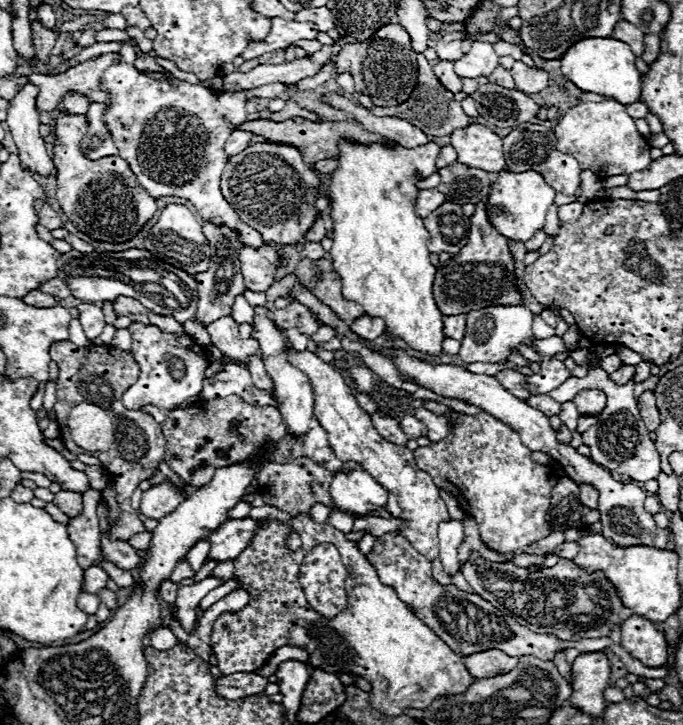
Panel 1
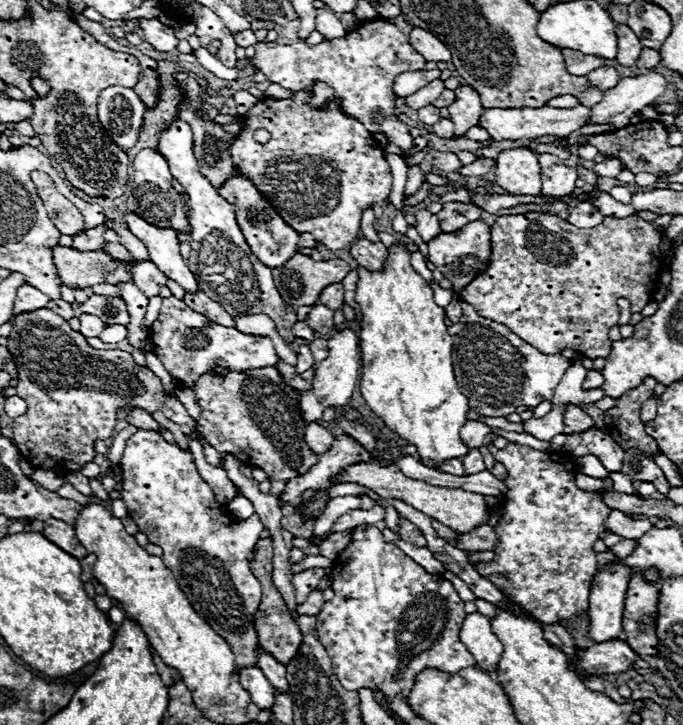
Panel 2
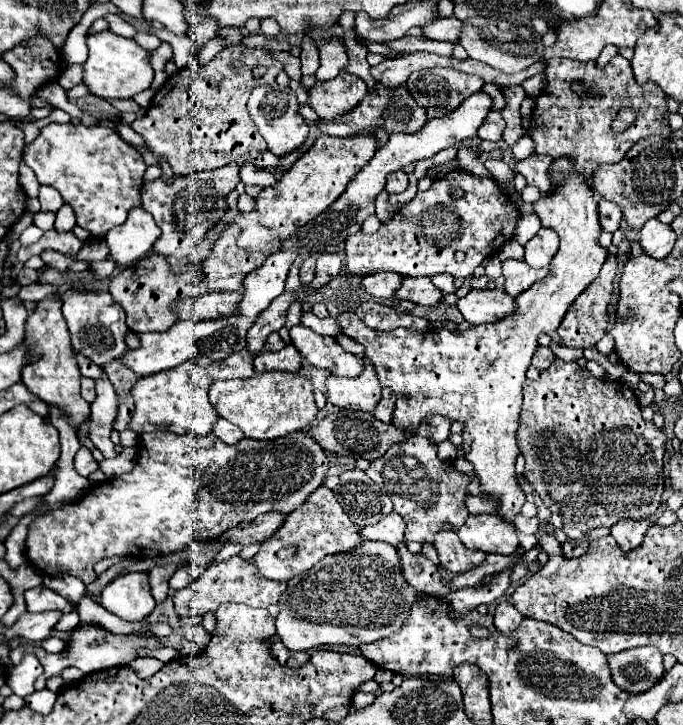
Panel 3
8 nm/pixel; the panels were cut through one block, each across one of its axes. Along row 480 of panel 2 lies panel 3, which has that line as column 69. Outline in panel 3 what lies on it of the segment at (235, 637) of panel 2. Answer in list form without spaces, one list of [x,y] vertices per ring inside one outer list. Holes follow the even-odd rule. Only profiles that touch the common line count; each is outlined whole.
[[[48,124],[40,130],[40,136],[26,146],[24,150],[24,162],[34,170],[38,182],[42,186],[52,186],[60,192],[62,200],[74,208],[78,226],[92,232],[96,238],[104,238],[110,228],[126,222],[128,212],[134,206],[140,206],[140,190],[144,182],[146,162],[142,154],[124,142],[114,128],[96,124],[96,126],[84,126],[84,124]]]

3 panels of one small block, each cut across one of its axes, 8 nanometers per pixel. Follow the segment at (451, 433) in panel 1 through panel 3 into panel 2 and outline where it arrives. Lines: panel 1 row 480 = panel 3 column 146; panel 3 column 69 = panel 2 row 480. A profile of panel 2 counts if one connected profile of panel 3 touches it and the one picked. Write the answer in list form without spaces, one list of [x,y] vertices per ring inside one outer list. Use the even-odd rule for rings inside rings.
[[[508,442],[502,450],[492,448],[496,462],[504,464],[508,470],[508,478],[504,480],[508,486],[506,502],[504,502],[504,516],[494,526],[500,536],[500,542],[494,548],[496,558],[492,562],[476,564],[476,570],[490,578],[494,586],[498,586],[504,594],[508,594],[516,604],[520,604],[526,612],[530,612],[538,622],[550,626],[560,624],[564,620],[572,620],[576,616],[586,616],[588,612],[588,592],[592,578],[596,574],[598,562],[596,552],[592,550],[594,542],[606,532],[606,518],[610,508],[602,502],[598,492],[584,492],[574,484],[574,464],[568,458],[546,454],[534,450],[530,446],[522,446],[516,442]]]

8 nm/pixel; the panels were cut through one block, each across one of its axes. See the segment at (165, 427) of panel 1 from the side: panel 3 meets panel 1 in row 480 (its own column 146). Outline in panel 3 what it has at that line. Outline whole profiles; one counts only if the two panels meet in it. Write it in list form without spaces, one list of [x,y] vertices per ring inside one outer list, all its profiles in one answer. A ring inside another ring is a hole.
[[[226,164],[218,170],[198,172],[192,176],[176,176],[172,184],[162,178],[146,182],[142,188],[142,206],[154,216],[162,230],[162,236],[154,242],[154,252],[168,258],[186,258],[196,254],[198,244],[204,240],[206,232],[224,216],[226,194],[240,182],[240,166]]]

